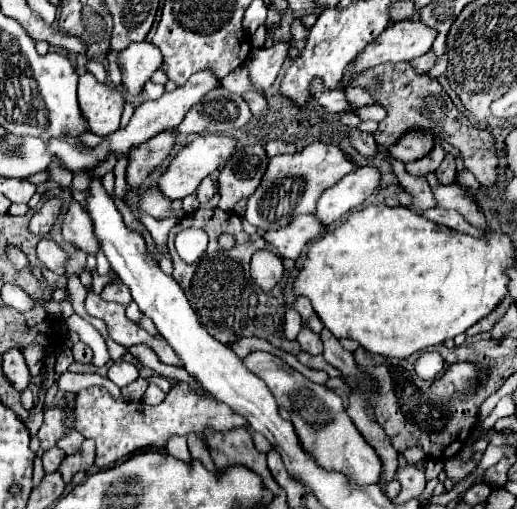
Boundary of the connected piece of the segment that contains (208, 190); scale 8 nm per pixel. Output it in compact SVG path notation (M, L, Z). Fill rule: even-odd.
M206 176L198 186L198 200L200 204L206 204L212 200L212 196L214 196L214 182L210 176Z

